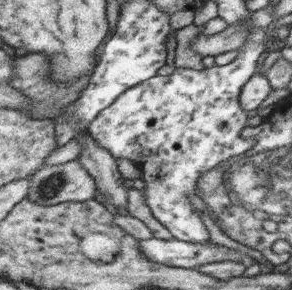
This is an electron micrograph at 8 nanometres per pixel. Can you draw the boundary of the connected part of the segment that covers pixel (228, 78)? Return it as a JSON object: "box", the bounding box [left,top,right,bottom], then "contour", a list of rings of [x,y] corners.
{"box":[87,28,265,244],"contour":[[[254,28],[246,35],[244,43],[237,49],[237,55],[230,63],[222,66],[211,66],[204,70],[176,68],[169,75],[151,77],[127,89],[108,108],[104,108],[95,119],[87,125],[89,136],[103,147],[113,158],[128,159],[142,173],[142,197],[152,217],[163,225],[172,238],[192,244],[208,244],[208,231],[202,219],[192,211],[190,197],[197,195],[196,181],[202,173],[226,161],[234,155],[244,153],[250,147],[250,141],[242,141],[242,131],[246,127],[246,113],[238,105],[238,93],[243,85],[256,73],[256,60],[265,51],[263,39],[265,29]]]}

